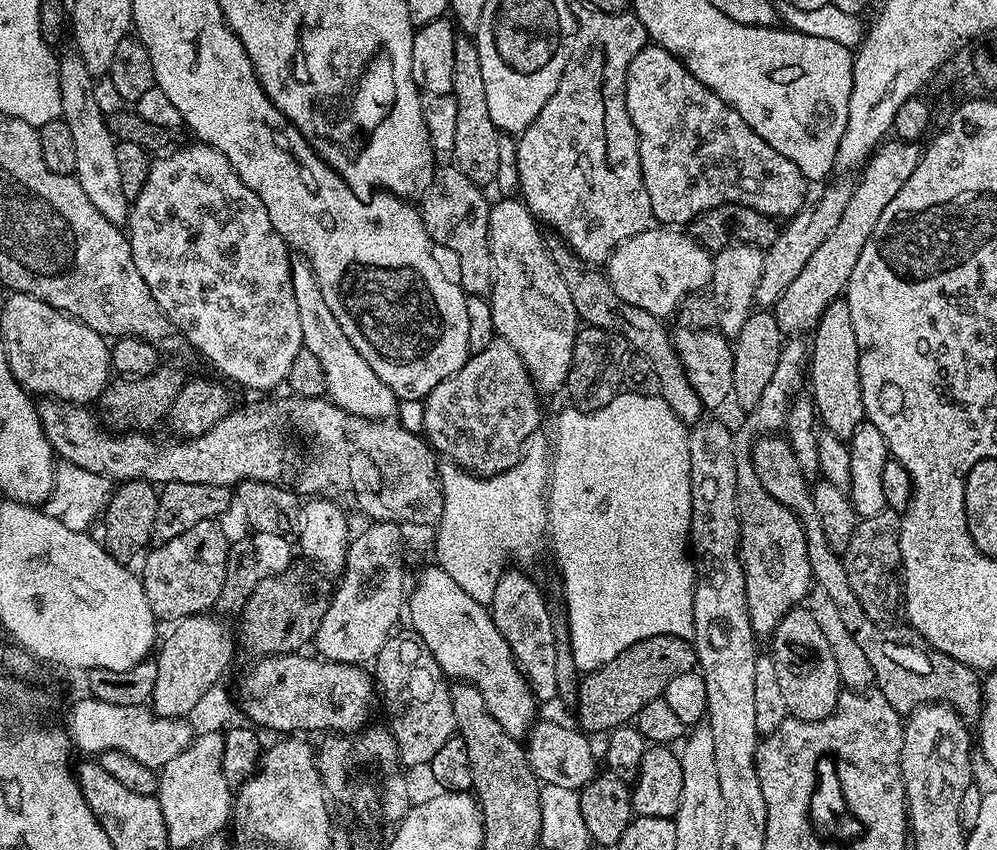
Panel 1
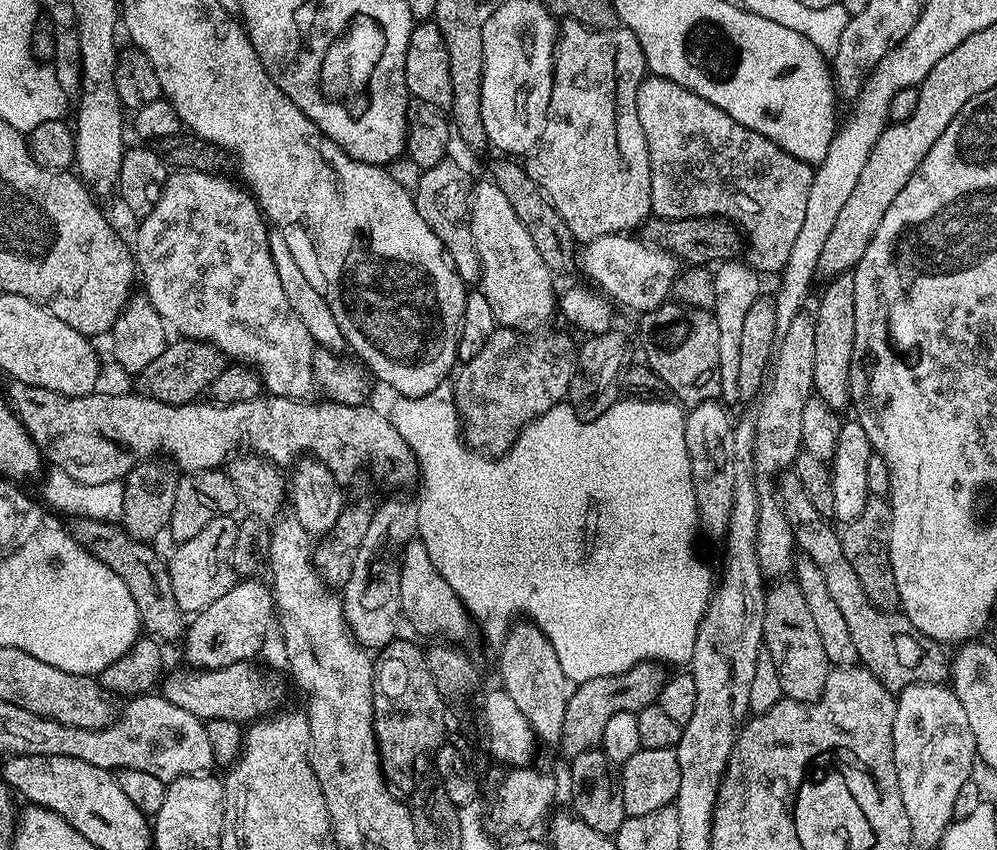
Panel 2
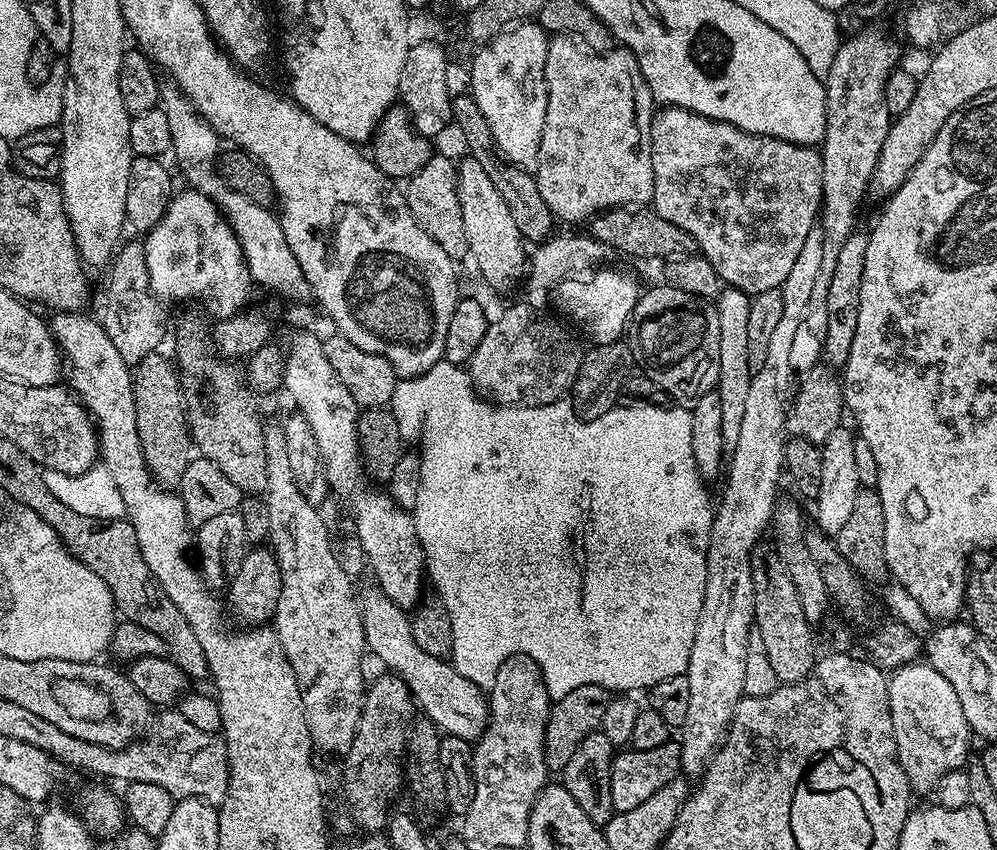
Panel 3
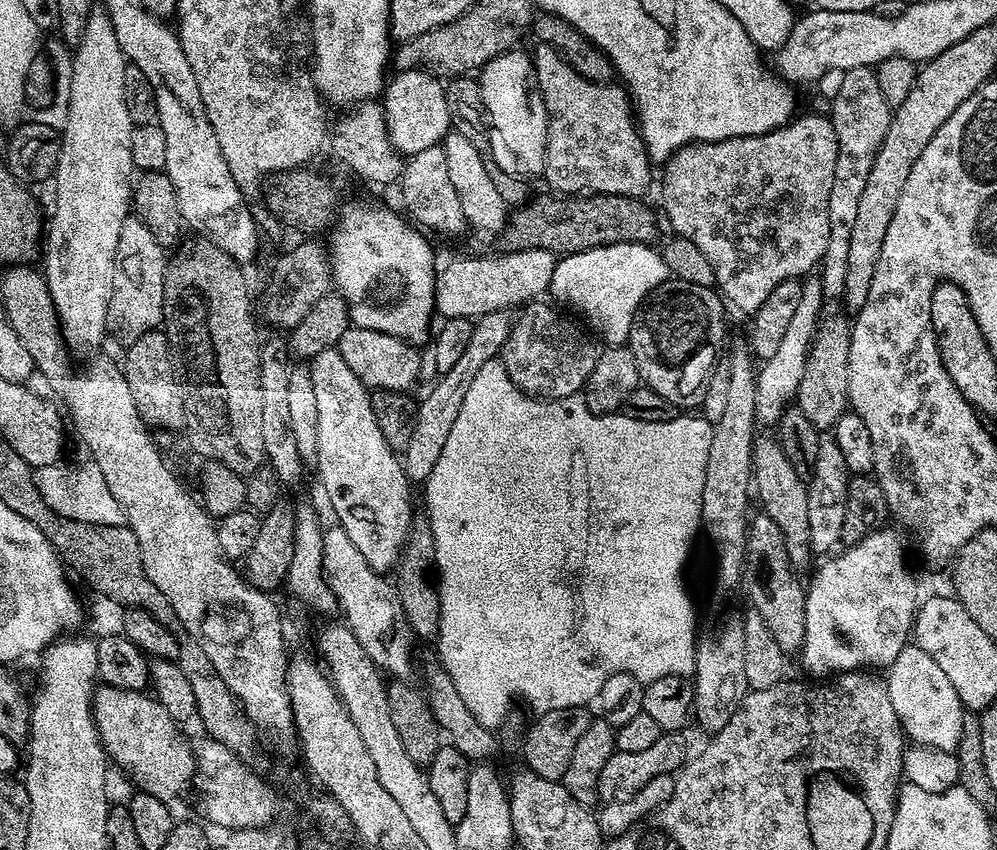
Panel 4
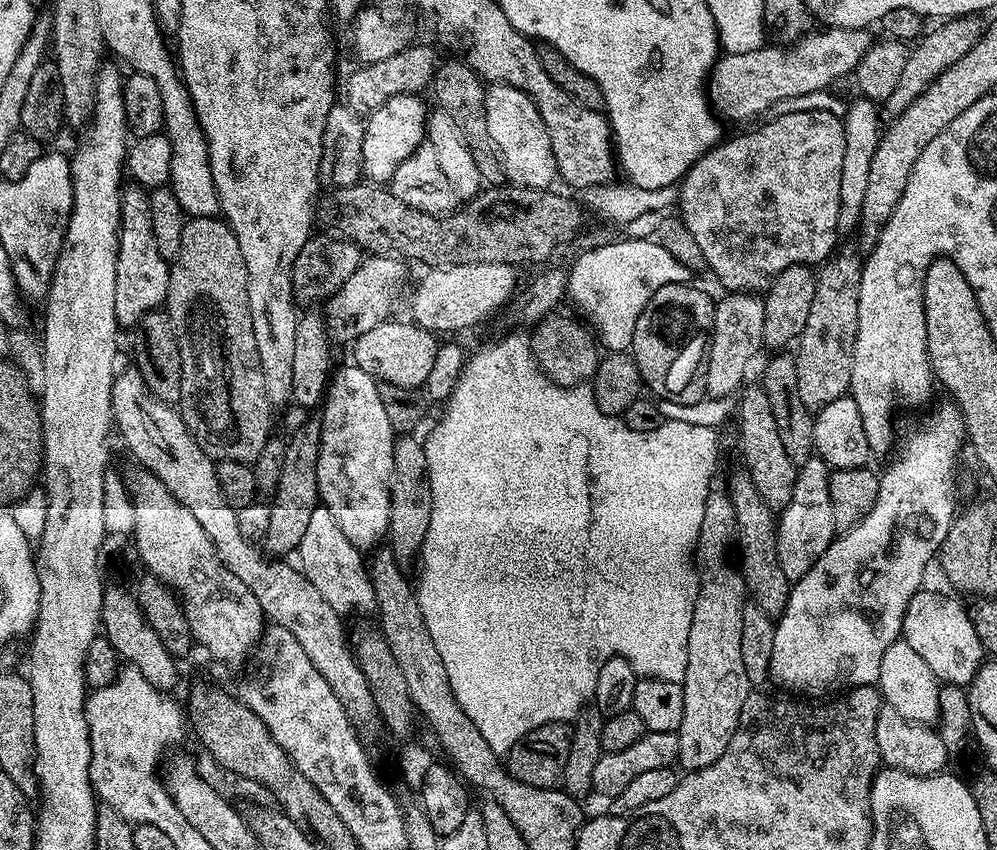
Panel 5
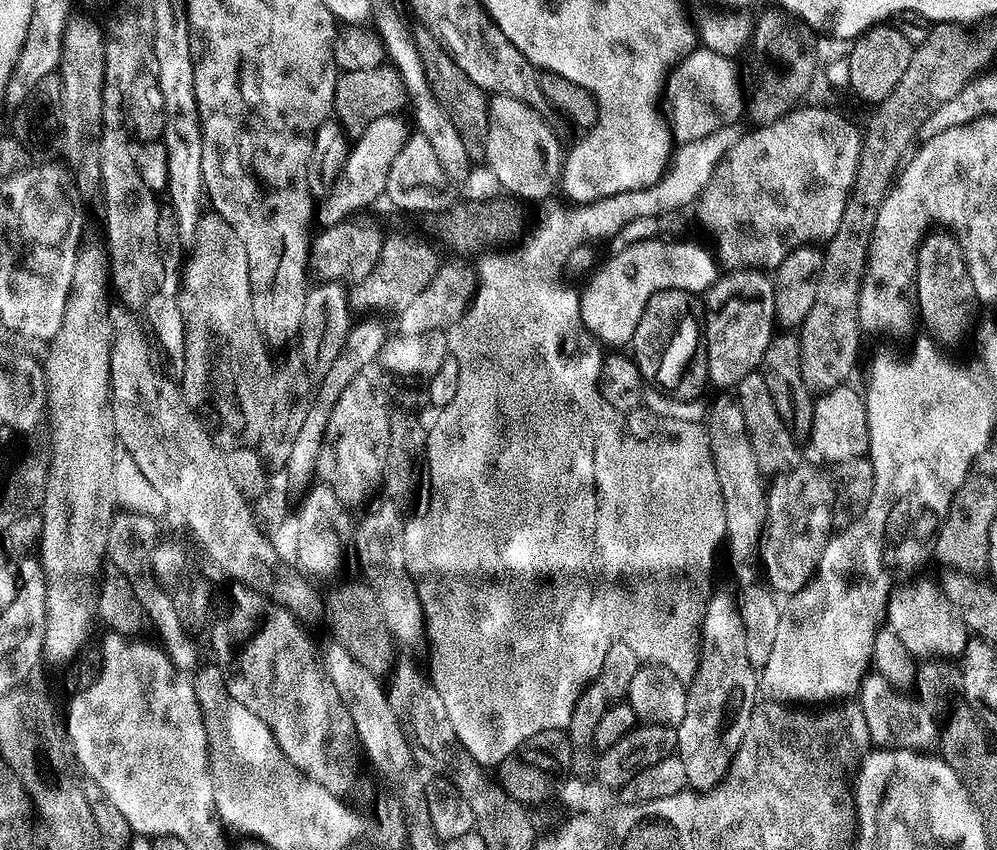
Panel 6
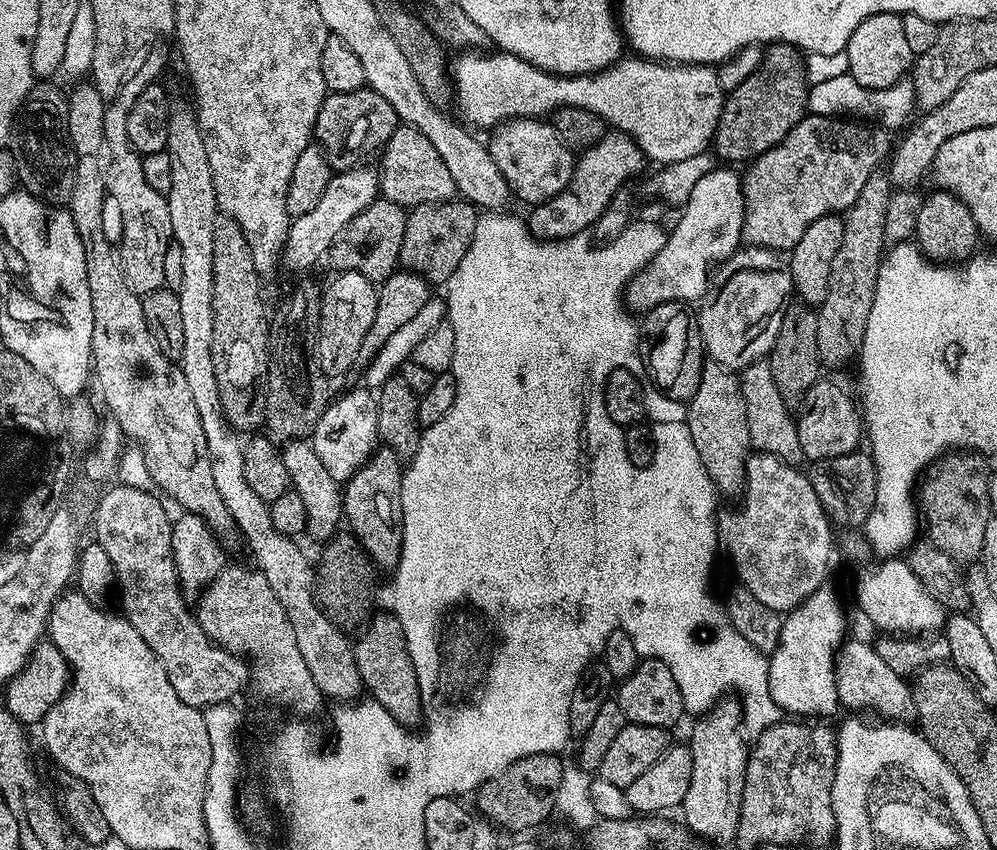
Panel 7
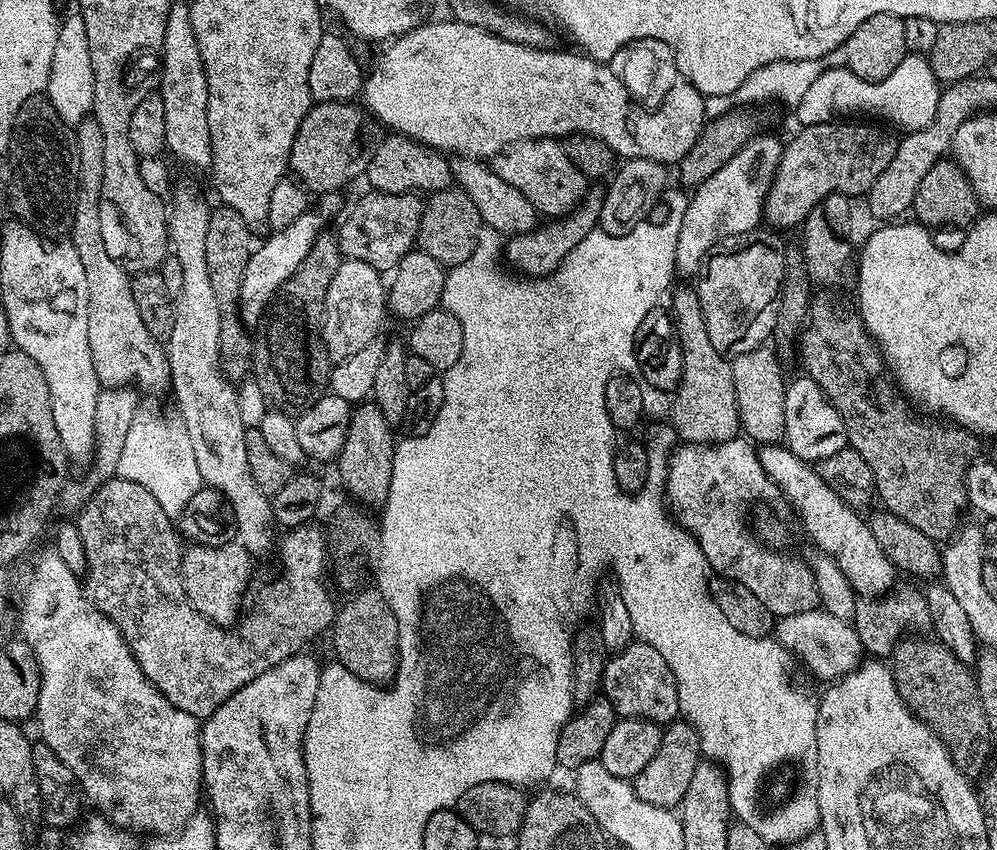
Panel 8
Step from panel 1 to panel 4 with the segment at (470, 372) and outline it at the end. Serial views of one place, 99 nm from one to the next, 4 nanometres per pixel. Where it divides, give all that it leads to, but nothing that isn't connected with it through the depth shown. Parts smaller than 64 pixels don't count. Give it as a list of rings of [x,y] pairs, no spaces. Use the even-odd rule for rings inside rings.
[[[529,302],[519,309],[512,321],[512,329],[501,349],[499,359],[506,366],[506,374],[527,396],[541,400],[557,400],[577,395],[590,378],[598,355],[595,348],[570,321],[555,312],[551,303]]]

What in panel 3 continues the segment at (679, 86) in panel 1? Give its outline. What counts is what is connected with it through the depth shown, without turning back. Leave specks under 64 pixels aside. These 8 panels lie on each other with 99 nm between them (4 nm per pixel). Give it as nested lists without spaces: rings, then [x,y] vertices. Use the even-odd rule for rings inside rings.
[[[661,107],[652,118],[652,165],[654,166],[654,194],[651,207],[666,222],[674,222],[674,226],[682,226],[686,234],[694,238],[697,249],[703,257],[714,266],[721,281],[729,288],[737,288],[753,297],[766,290],[781,288],[786,282],[786,274],[790,274],[798,254],[802,254],[802,246],[806,246],[806,238],[817,227],[824,202],[822,190],[822,158],[815,147],[806,144],[791,144],[785,140],[775,140],[773,136],[755,136],[735,128],[721,120],[711,120],[697,112],[685,108]]]

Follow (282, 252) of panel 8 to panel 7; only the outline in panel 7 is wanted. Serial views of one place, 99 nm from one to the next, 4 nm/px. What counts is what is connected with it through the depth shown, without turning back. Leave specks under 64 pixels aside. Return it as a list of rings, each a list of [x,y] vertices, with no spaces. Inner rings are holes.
[[[357,166],[344,172],[336,172],[330,178],[322,199],[314,205],[314,210],[295,217],[289,223],[284,251],[282,253],[283,267],[292,272],[304,272],[312,268],[327,253],[328,249],[342,234],[342,230],[356,214],[366,210],[380,196],[380,173],[375,167]]]

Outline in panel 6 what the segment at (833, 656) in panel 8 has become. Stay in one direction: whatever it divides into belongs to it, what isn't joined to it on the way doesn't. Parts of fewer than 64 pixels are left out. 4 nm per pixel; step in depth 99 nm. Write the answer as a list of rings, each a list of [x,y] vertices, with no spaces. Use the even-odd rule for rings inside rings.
[[[879,674],[865,675],[860,681],[858,703],[863,717],[866,718],[868,739],[880,750],[905,748],[907,752],[931,753],[940,738],[938,720],[936,724],[932,717],[933,709],[911,695],[903,696],[900,691],[891,680]]]

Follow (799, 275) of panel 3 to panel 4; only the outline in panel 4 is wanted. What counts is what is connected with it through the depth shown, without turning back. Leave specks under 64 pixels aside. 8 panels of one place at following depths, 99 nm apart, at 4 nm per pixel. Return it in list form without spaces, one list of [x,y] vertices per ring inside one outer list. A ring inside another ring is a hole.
[[[816,274],[809,275],[802,283],[802,298],[799,299],[798,306],[794,309],[794,315],[787,326],[786,335],[782,337],[782,343],[778,345],[778,350],[769,360],[765,360],[759,365],[756,374],[754,410],[757,421],[761,425],[775,425],[779,421],[780,415],[784,413],[784,409],[795,401],[798,382],[802,382],[808,350],[812,337],[816,335],[816,326],[820,323],[822,313],[825,311],[824,307],[826,307],[826,301],[820,277]]]

